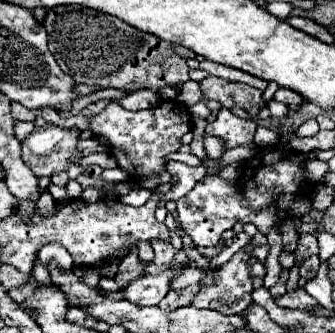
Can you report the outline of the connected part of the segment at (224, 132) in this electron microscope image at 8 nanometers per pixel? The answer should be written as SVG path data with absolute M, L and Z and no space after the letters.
M222 107L218 111L216 119L206 125L206 135L216 135L216 137L224 139L226 149L230 149L236 145L252 143L254 141L254 127L258 127L256 121L238 119L236 115L232 115L228 109Z

